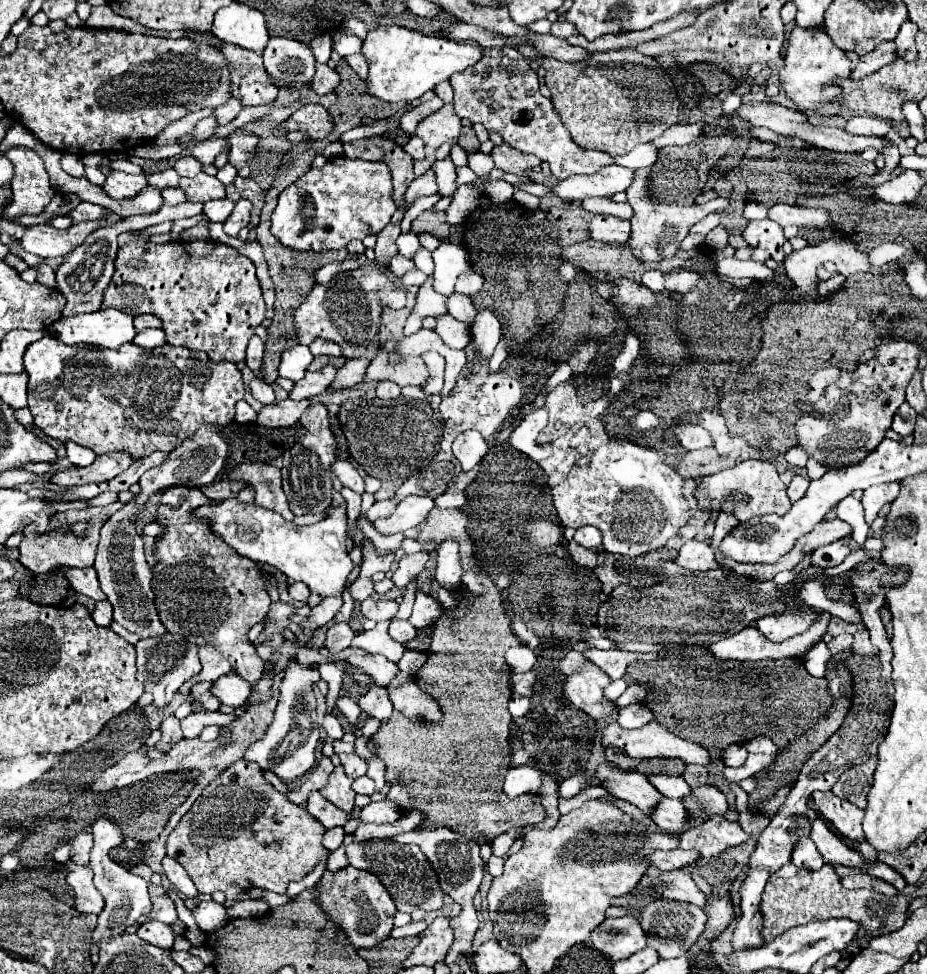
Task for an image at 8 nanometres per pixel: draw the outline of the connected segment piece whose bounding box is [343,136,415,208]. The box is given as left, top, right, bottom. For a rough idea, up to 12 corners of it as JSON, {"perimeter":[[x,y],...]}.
{"perimeter":[[385,136],[343,144],[347,158],[385,162],[391,198],[405,204],[413,158]]}

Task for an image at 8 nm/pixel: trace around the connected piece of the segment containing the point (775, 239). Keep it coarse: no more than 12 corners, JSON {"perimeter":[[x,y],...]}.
{"perimeter":[[773,220],[749,222],[743,238],[765,248],[777,264],[785,260],[783,228]]}

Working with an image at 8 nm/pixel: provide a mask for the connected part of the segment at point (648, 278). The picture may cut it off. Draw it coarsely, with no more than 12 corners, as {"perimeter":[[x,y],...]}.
{"perimeter":[[647,270],[643,284],[653,292],[661,292],[665,278],[659,270]]}

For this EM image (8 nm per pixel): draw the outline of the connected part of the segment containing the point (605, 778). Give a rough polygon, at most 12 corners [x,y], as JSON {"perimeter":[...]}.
{"perimeter":[[601,764],[601,786],[651,816],[661,794],[639,772]]}

